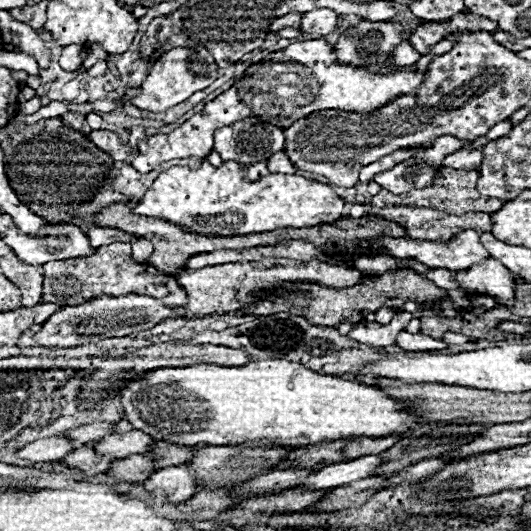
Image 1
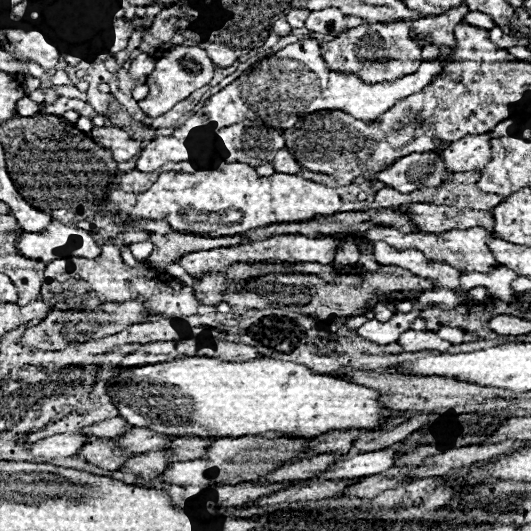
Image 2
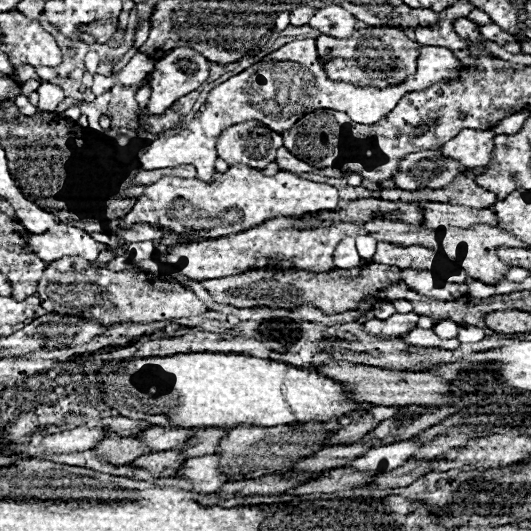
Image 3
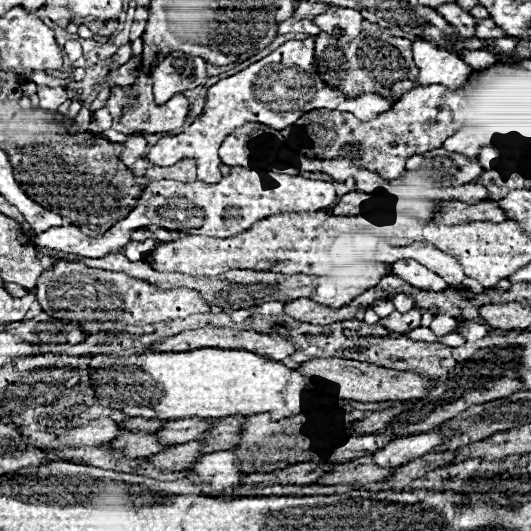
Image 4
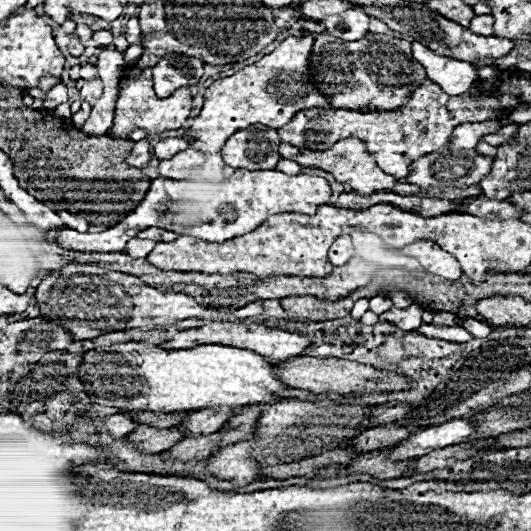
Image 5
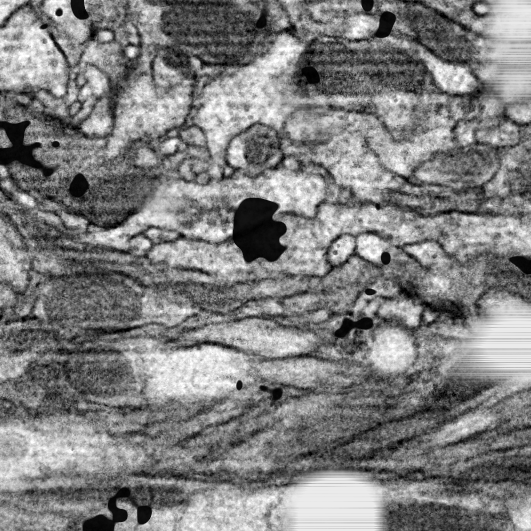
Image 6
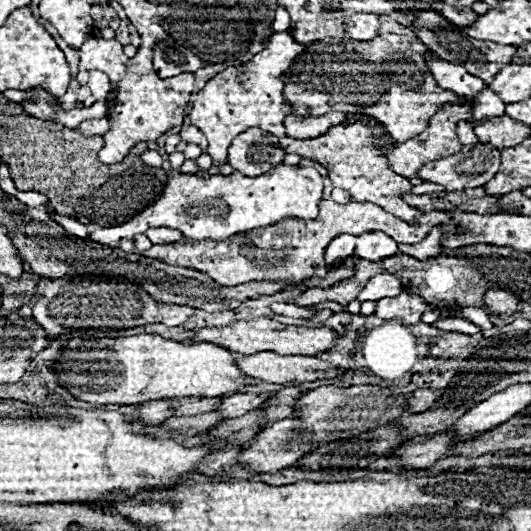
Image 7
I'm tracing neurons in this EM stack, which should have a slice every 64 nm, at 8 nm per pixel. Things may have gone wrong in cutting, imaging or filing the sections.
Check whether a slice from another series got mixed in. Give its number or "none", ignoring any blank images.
none

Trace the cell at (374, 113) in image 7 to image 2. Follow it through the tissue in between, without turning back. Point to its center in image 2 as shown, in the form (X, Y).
(382, 52)

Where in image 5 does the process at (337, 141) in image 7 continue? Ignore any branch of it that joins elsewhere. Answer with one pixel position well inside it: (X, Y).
(348, 162)

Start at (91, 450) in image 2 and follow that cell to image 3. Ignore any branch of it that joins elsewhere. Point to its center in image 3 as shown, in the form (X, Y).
(116, 451)

